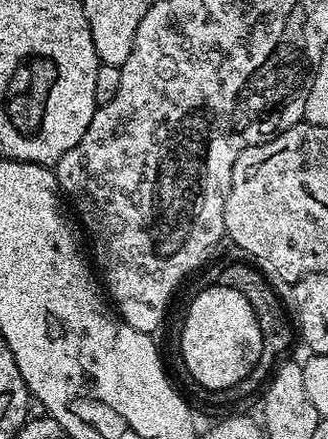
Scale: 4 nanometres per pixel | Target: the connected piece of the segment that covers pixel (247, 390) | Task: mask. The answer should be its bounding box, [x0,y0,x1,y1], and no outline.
[181,262,297,407]

